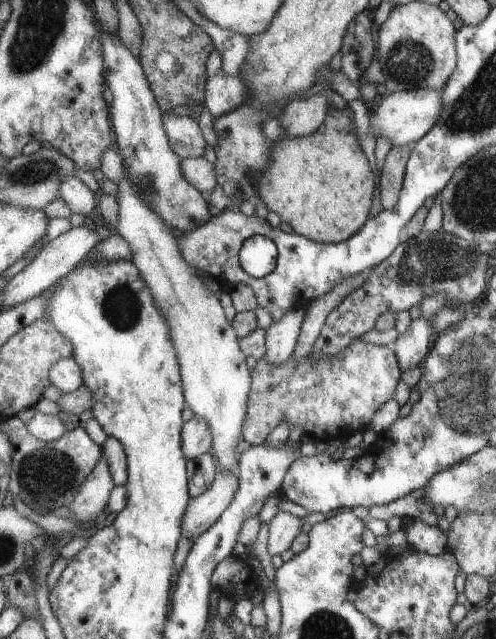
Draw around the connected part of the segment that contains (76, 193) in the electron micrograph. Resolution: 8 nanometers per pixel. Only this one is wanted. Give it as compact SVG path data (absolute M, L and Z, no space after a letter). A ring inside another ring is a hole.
M76 176L64 180L60 188L60 198L63 199L73 214L91 216L91 212L98 206L97 194Z

